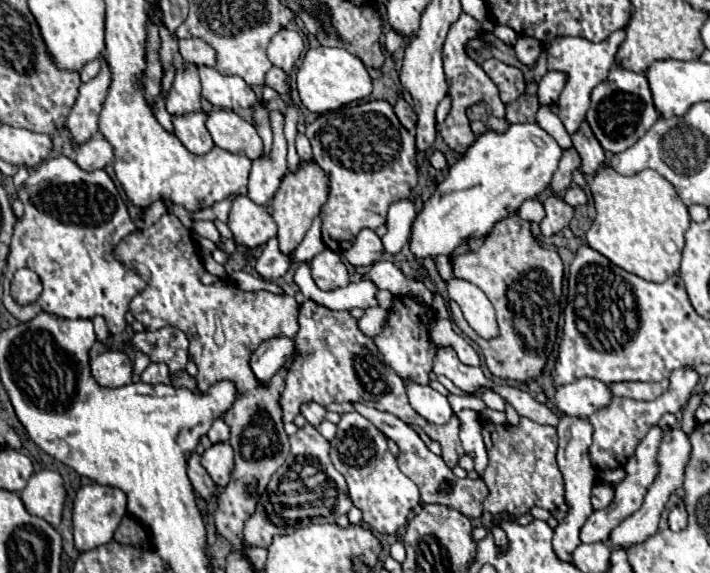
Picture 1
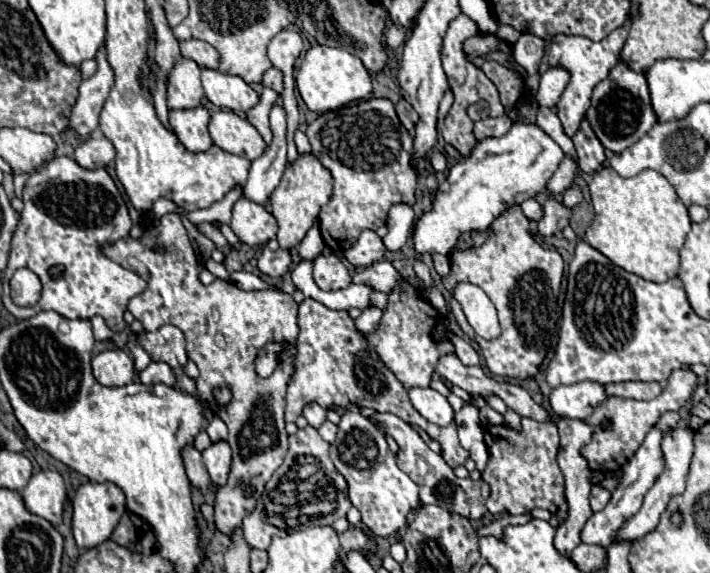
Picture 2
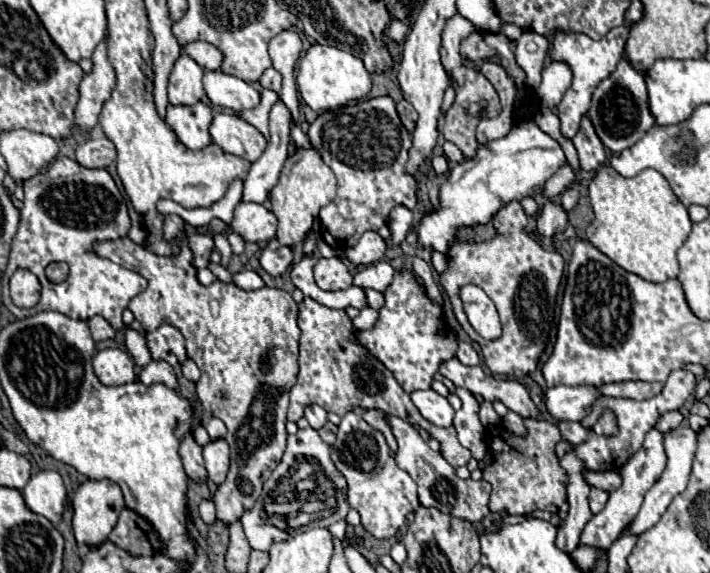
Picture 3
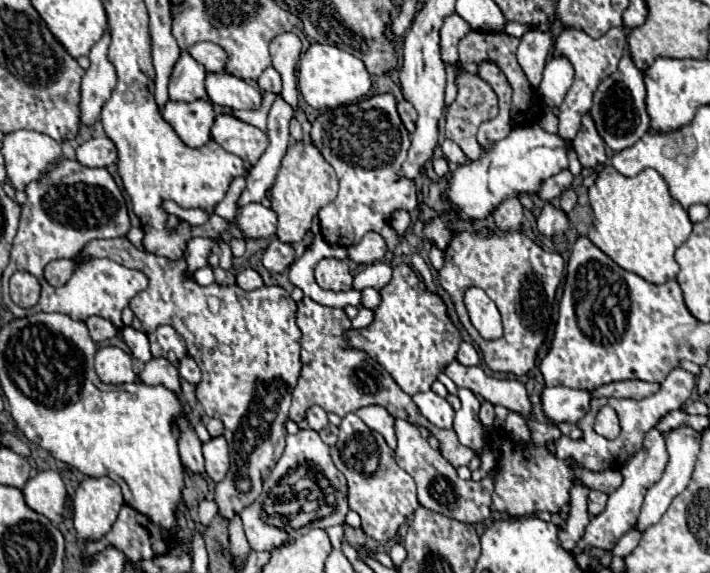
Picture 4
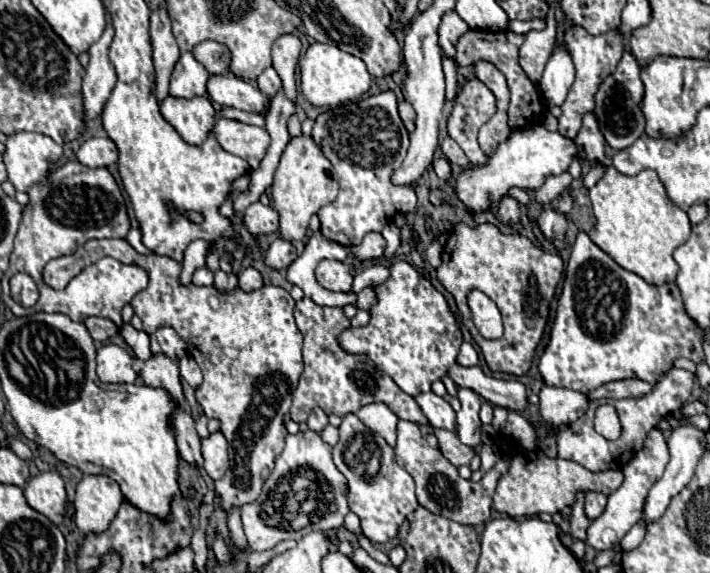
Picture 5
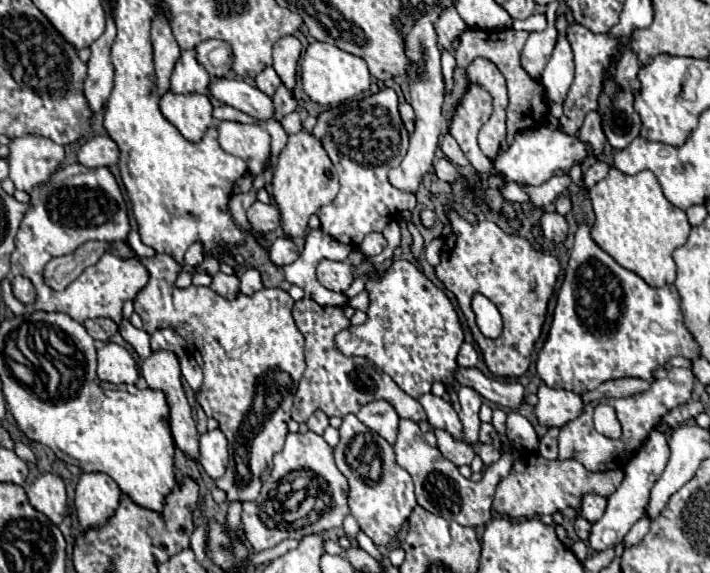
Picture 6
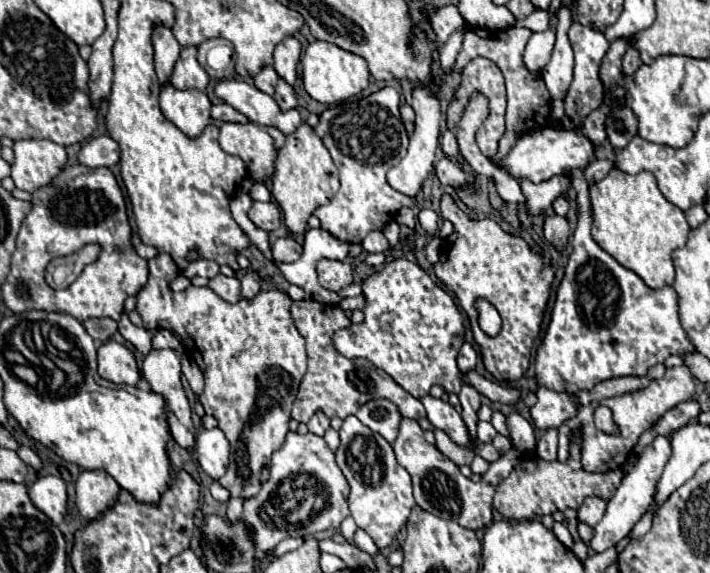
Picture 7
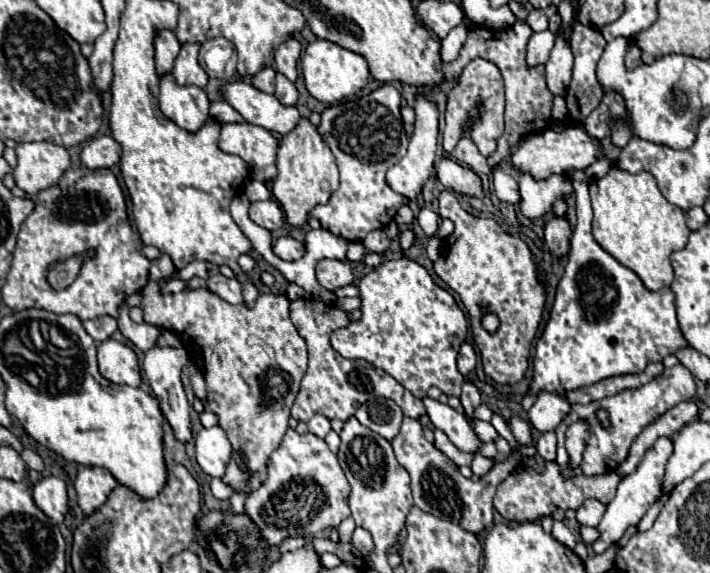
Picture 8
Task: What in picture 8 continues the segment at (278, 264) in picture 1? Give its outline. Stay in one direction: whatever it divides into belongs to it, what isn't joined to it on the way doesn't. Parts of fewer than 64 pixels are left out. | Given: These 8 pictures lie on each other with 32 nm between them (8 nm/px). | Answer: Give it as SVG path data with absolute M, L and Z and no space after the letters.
M282 236L274 244L274 254L282 260L298 260L304 254L304 244L292 236Z

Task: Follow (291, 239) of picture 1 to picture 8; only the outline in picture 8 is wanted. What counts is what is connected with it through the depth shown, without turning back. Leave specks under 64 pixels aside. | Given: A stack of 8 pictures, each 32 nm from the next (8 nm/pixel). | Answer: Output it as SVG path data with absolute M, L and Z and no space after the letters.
M302 118L300 124L290 134L284 136L284 142L278 148L276 168L278 174L272 182L272 194L282 206L286 222L292 228L300 230L306 226L310 210L316 204L326 204L338 188L338 168L334 156L330 148L324 144L322 136L316 132L316 126L312 126L306 118Z

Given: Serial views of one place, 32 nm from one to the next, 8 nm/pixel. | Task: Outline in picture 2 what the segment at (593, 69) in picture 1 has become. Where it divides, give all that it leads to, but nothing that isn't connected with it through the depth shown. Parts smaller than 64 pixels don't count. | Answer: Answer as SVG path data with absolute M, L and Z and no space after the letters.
M626 26L616 28L616 32L608 34L600 42L592 42L584 36L554 36L554 40L550 42L550 46L546 50L548 64L566 68L570 72L570 82L558 102L558 108L560 108L560 104L576 104L578 108L582 108L582 104L590 104L590 94L592 94L594 86L598 82L602 82L608 76L608 72L616 66L618 54L620 54L620 48L624 46L626 36L628 36Z

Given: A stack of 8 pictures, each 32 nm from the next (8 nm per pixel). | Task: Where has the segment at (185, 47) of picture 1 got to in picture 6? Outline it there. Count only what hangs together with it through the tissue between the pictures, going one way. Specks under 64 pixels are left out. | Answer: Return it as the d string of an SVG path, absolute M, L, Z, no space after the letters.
M220 40L200 42L196 46L196 60L210 72L212 78L232 74L232 50Z

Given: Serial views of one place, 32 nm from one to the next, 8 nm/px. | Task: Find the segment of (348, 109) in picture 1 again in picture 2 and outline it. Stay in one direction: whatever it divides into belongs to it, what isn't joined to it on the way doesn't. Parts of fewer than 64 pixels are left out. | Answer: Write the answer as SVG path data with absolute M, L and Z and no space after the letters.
M358 100L338 110L320 114L308 126L306 136L312 144L312 154L326 170L330 170L334 178L332 198L320 210L320 232L324 244L332 252L342 254L358 240L362 230L376 230L384 226L392 204L414 204L414 138L400 124L390 100Z

